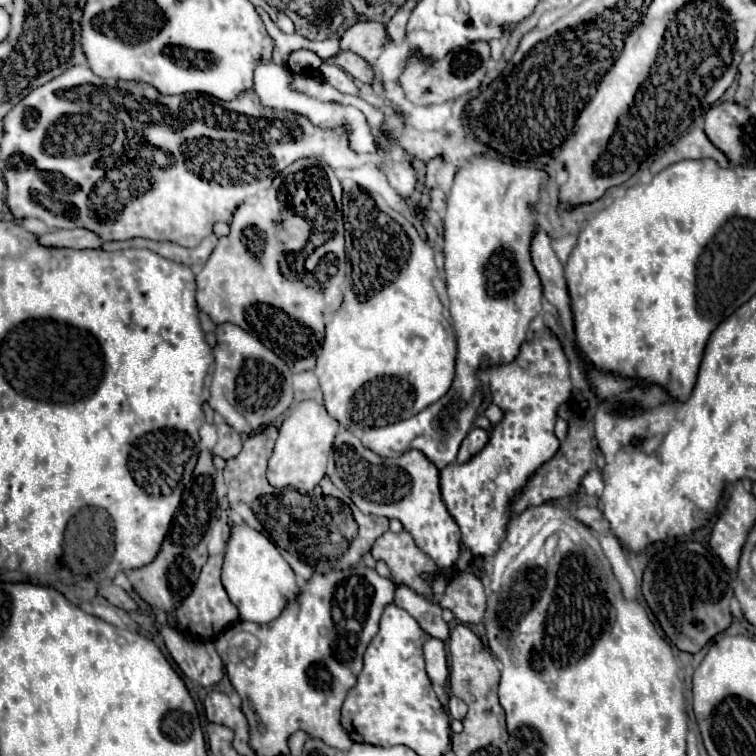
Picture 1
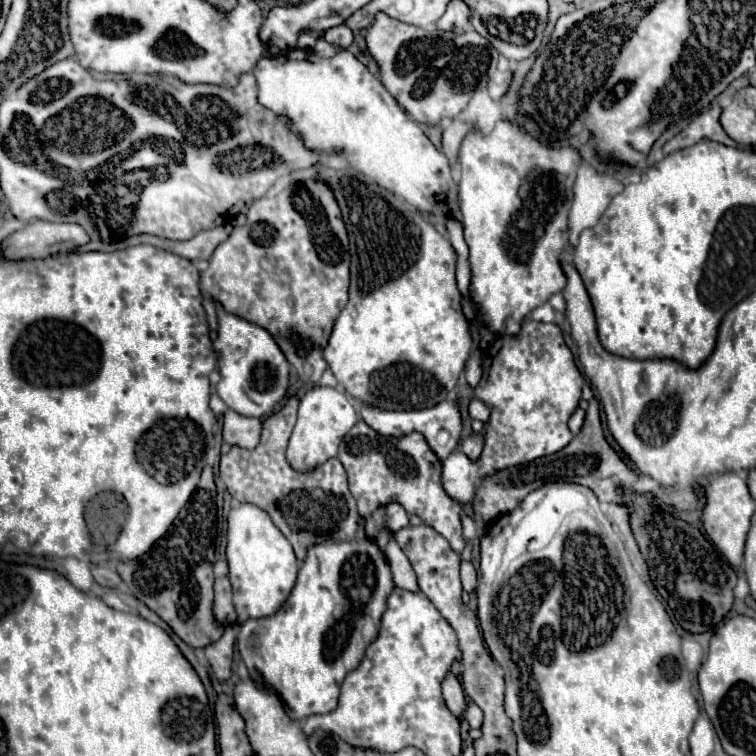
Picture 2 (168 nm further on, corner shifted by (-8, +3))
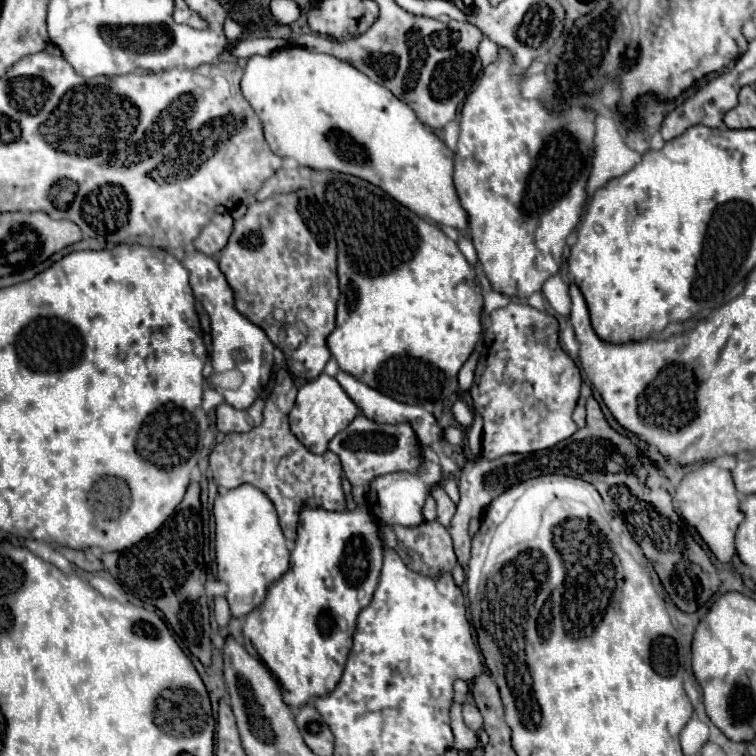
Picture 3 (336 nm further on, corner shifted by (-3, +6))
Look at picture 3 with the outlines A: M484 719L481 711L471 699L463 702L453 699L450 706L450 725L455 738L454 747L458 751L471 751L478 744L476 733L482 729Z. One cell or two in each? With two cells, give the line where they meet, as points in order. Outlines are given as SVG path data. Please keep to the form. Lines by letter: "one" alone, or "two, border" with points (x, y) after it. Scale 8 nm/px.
A: two, border (462, 702), (461, 712), (463, 721), (475, 733)

